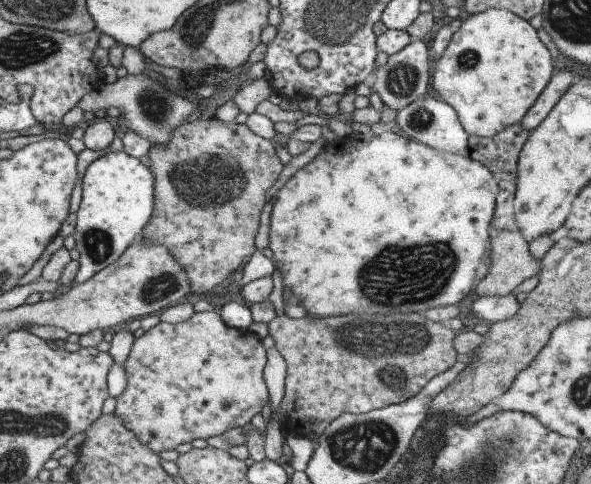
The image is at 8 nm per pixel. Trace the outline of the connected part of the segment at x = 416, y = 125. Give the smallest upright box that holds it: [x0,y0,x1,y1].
[396,99,472,155]

